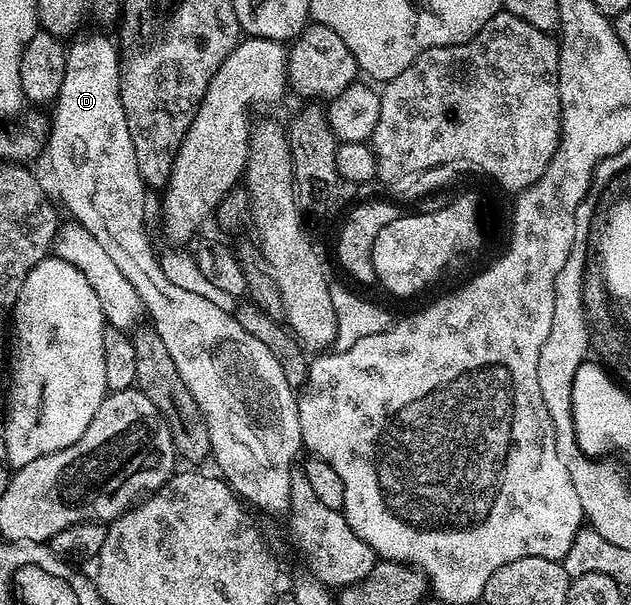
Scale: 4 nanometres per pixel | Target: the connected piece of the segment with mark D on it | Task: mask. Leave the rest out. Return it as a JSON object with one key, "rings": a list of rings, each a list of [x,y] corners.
{"rings":[[[78,35],[72,41],[72,43],[74,42],[73,45],[71,43],[68,45],[65,53],[65,77],[63,78],[63,86],[59,90],[55,101],[57,113],[54,114],[53,120],[51,116],[51,127],[47,132],[49,168],[53,171],[53,180],[57,183],[58,194],[61,195],[62,201],[60,200],[60,203],[63,208],[63,203],[65,203],[66,210],[73,215],[70,217],[76,223],[84,226],[87,234],[91,234],[91,238],[95,238],[95,242],[99,242],[99,246],[103,246],[103,251],[115,261],[115,266],[119,266],[119,270],[123,270],[123,278],[127,278],[127,282],[131,282],[135,286],[135,292],[139,294],[144,311],[147,313],[148,323],[159,334],[163,346],[167,346],[171,359],[175,362],[175,367],[179,370],[180,376],[183,377],[183,383],[187,386],[187,390],[191,390],[195,402],[199,402],[199,410],[203,410],[203,418],[207,422],[207,430],[211,438],[211,460],[212,463],[217,463],[218,469],[216,468],[216,471],[221,479],[241,497],[246,505],[252,506],[254,509],[256,509],[255,507],[262,508],[265,512],[288,513],[290,478],[295,470],[293,462],[298,452],[300,454],[303,448],[296,389],[290,386],[287,378],[283,378],[283,370],[280,368],[279,362],[275,362],[275,354],[271,354],[271,350],[267,350],[267,346],[263,346],[263,342],[259,342],[259,338],[251,338],[251,334],[247,334],[247,330],[243,330],[243,326],[239,326],[234,313],[227,310],[219,310],[219,306],[215,306],[215,302],[207,302],[207,298],[199,298],[199,294],[191,294],[187,290],[182,290],[180,286],[175,286],[168,280],[167,274],[163,274],[163,266],[159,259],[158,249],[153,249],[153,244],[149,241],[149,232],[145,229],[147,227],[145,218],[147,207],[145,192],[147,193],[147,186],[139,174],[139,162],[135,162],[135,146],[131,146],[131,130],[127,130],[127,114],[123,110],[123,102],[121,101],[122,57],[119,55],[118,45],[114,41],[112,44],[105,36],[80,36]]]}

